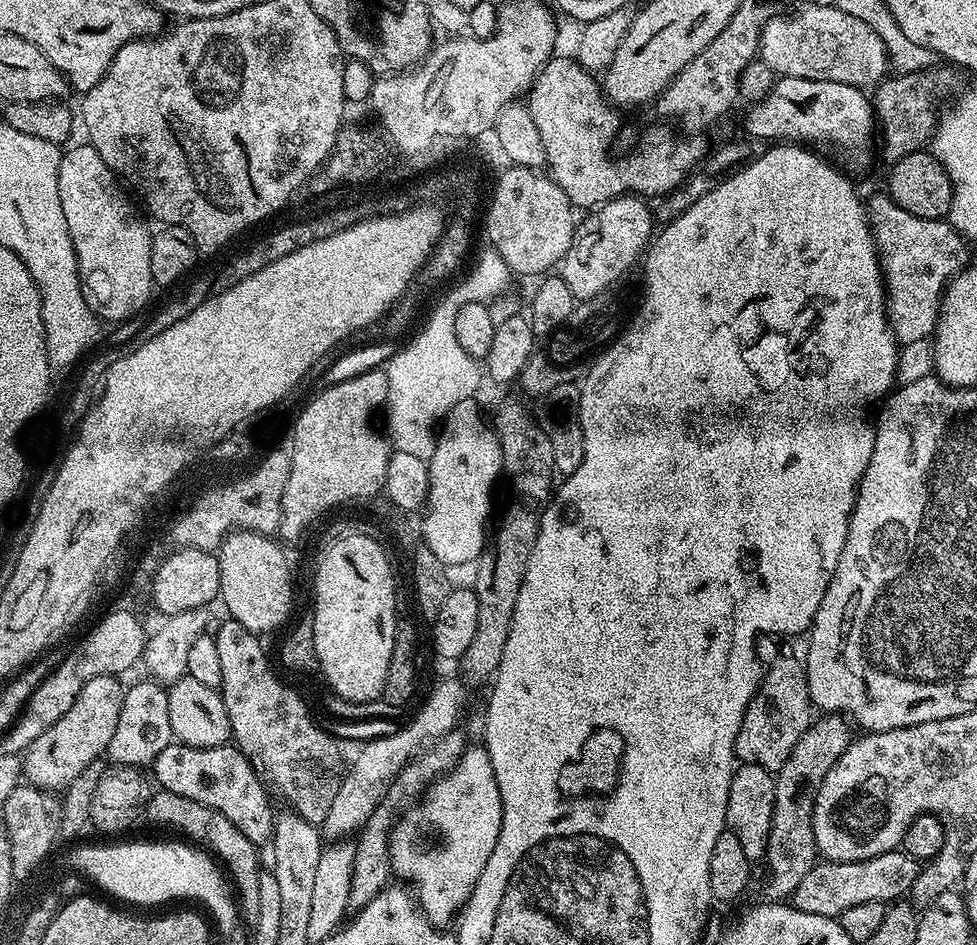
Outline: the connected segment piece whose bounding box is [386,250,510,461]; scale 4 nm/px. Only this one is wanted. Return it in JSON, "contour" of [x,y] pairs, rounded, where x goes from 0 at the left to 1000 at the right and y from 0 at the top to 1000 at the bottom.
{"contour":[[[506,265],[498,266],[492,269],[487,285],[443,328],[442,335],[434,343],[434,348],[410,372],[403,374],[401,382],[395,385],[397,396],[395,437],[397,436],[398,457],[396,457],[396,460],[399,462],[400,473],[404,477],[411,480],[424,480],[424,485],[441,487],[446,475],[448,450],[459,439],[459,435],[469,425],[482,423],[488,418],[486,415],[491,411],[493,389],[488,378],[477,375],[477,370],[473,370],[473,366],[469,363],[469,357],[465,353],[465,337],[473,323],[481,320],[489,320],[490,322],[504,320],[507,313],[514,312],[520,305],[520,292],[522,293],[520,278]]]}

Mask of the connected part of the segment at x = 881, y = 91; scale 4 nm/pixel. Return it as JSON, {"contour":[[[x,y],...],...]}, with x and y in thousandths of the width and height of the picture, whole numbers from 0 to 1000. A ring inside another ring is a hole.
{"contour":[[[955,70],[944,76],[922,76],[896,90],[892,107],[899,137],[899,157],[905,160],[906,175],[919,172],[929,161],[941,161],[953,149],[964,114],[961,106],[973,90],[979,90],[983,85],[977,71],[962,71]]]}

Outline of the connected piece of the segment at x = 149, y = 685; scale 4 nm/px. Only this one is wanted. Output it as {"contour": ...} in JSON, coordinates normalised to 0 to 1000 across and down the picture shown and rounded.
{"contour":[[[146,719],[140,724],[132,723],[127,733],[125,751],[121,756],[121,768],[117,768],[117,781],[113,781],[108,797],[115,808],[132,808],[138,813],[154,811],[162,802],[162,798],[166,798],[166,794],[170,794],[170,789],[177,786],[172,728],[162,720]]]}

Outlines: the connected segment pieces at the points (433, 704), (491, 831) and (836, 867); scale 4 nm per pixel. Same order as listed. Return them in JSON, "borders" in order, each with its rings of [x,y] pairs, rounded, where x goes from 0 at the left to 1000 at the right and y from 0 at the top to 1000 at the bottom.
{"borders":[[[[454,720],[439,734],[438,742],[431,747],[426,758],[414,770],[405,774],[403,777],[391,781],[383,781],[381,783],[347,780],[344,784],[347,800],[350,801],[356,810],[349,822],[346,839],[342,842],[342,848],[338,849],[338,856],[334,861],[334,866],[331,867],[328,873],[331,888],[336,891],[346,891],[357,886],[354,884],[358,880],[359,883],[365,881],[388,851],[393,841],[393,837],[395,837],[395,833],[399,831],[399,826],[408,818],[417,805],[419,805],[436,786],[464,774],[468,769],[467,757],[474,751],[475,744],[477,744],[478,741],[479,737],[475,733],[475,728],[469,721]]],[[[490,790],[475,793],[464,814],[439,830],[425,850],[412,856],[398,883],[400,922],[419,931],[414,933],[420,937],[430,962],[447,980],[458,979],[458,974],[463,968],[464,972],[483,949],[485,938],[489,929],[493,929],[493,921],[497,921],[497,912],[502,912],[502,904],[506,904],[506,895],[514,878],[514,840],[506,823],[506,811],[498,790]]],[[[924,899],[904,902],[895,908],[874,912],[836,912],[829,925],[825,925],[825,929],[821,929],[821,933],[817,933],[811,943],[809,956],[812,961],[825,967],[841,967],[853,971],[859,971],[862,963],[870,963],[870,959],[878,959],[882,954],[903,954],[908,958],[930,947],[943,915],[943,911]]]]}

